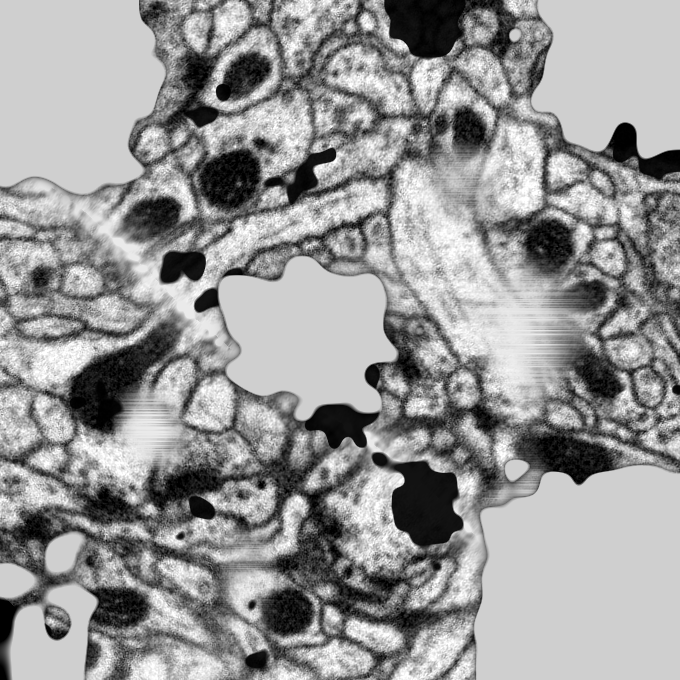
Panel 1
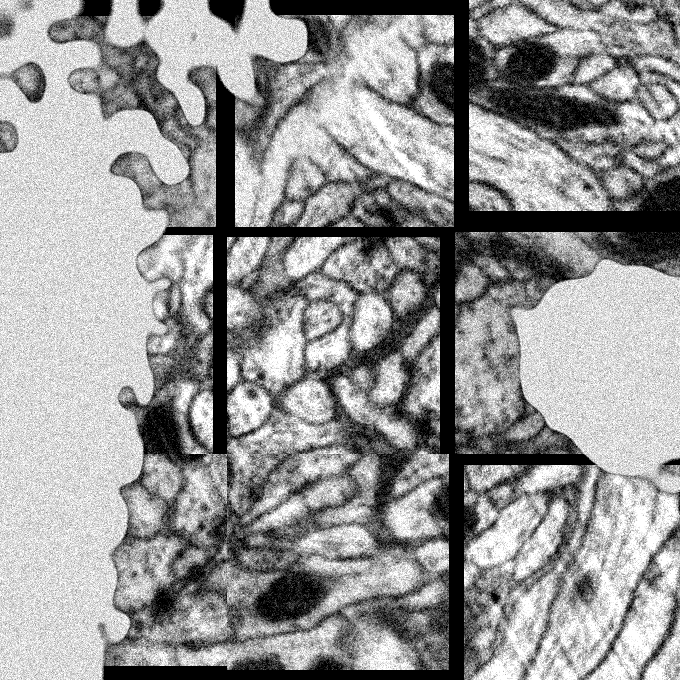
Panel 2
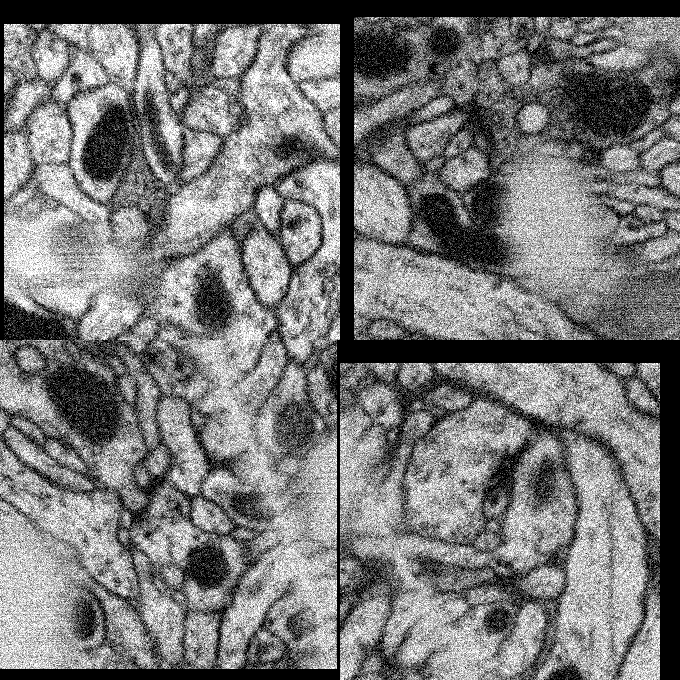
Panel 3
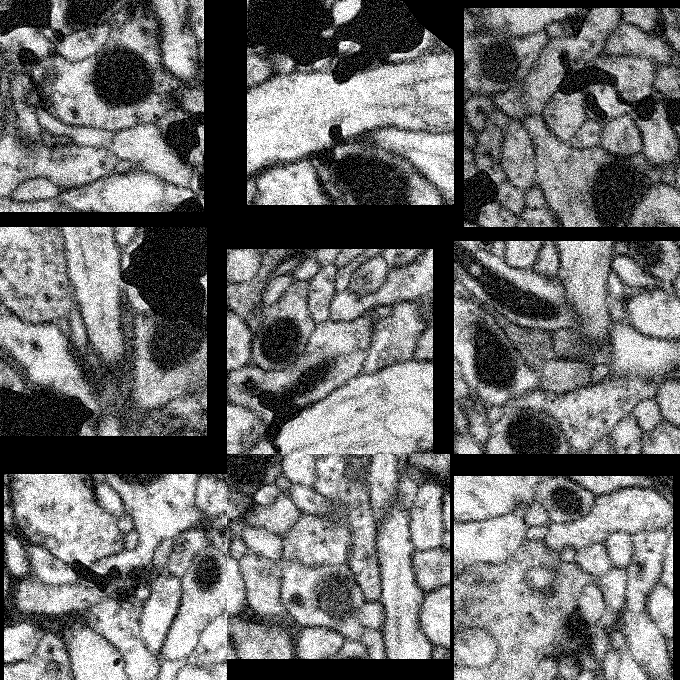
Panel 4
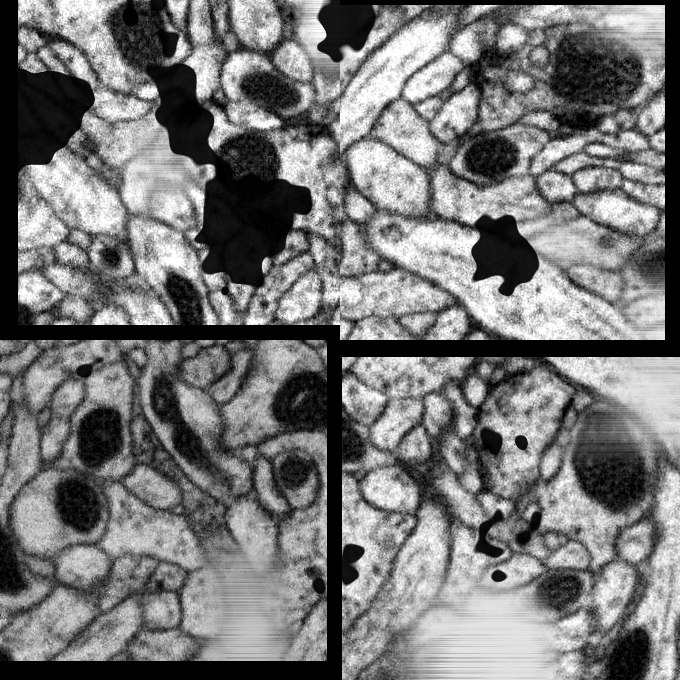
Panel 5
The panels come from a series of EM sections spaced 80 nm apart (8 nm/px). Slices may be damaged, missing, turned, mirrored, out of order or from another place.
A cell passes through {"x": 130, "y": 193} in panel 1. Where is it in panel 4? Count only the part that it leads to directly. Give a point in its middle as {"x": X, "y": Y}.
{"x": 494, "y": 369}

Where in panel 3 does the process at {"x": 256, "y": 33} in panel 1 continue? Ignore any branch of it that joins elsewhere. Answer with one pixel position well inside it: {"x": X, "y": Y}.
{"x": 84, "y": 625}

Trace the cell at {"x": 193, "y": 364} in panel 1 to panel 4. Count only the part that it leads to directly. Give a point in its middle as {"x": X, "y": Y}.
{"x": 662, "y": 312}

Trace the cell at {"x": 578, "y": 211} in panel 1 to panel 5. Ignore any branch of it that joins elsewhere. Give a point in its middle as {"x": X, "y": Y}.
{"x": 436, "y": 79}

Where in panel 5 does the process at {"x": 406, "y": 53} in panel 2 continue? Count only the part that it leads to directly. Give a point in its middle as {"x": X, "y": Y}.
{"x": 396, "y": 185}

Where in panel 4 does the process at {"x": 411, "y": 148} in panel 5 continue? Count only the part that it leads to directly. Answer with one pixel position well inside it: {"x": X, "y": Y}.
{"x": 435, "y": 567}

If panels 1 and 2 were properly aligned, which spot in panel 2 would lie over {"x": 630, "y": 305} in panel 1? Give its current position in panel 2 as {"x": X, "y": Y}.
{"x": 576, "y": 44}

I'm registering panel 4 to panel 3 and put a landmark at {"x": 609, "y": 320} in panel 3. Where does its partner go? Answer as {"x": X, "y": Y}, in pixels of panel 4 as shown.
{"x": 257, "y": 67}

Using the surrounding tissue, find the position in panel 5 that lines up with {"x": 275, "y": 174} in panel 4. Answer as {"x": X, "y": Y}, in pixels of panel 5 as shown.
{"x": 544, "y": 369}

